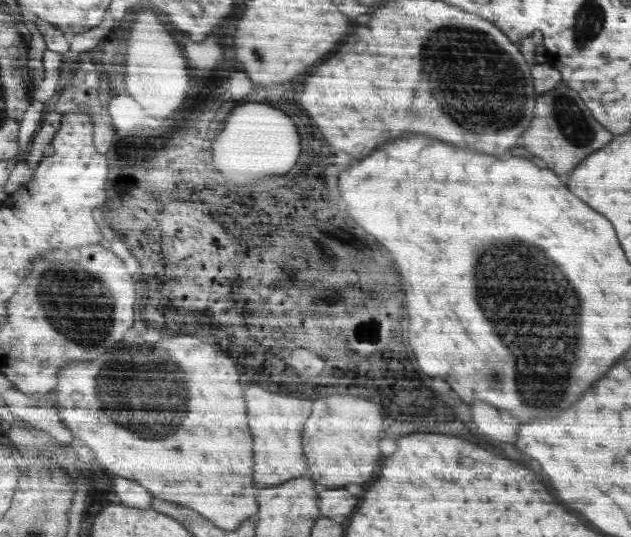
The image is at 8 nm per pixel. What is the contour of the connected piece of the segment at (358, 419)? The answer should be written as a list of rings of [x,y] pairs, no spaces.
[[[334,396],[334,400],[316,400],[314,416],[310,416],[310,424],[306,424],[306,456],[310,456],[310,478],[324,486],[364,484],[372,480],[382,464],[382,454],[378,448],[378,442],[384,436],[382,424],[380,408],[370,404],[370,400],[358,400],[358,396]]]

